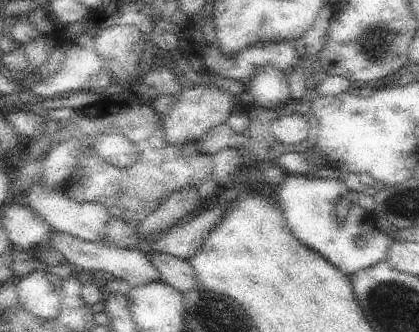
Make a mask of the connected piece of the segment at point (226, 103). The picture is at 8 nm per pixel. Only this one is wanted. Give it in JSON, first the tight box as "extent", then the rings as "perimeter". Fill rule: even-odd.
{"extent":[162,84,235,147],"perimeter":[[[199,84],[199,86],[185,89],[177,99],[169,116],[162,121],[166,142],[171,146],[179,147],[189,141],[200,139],[212,128],[225,123],[232,115],[233,106],[235,106],[235,96],[227,91],[219,90],[215,86]]]}

